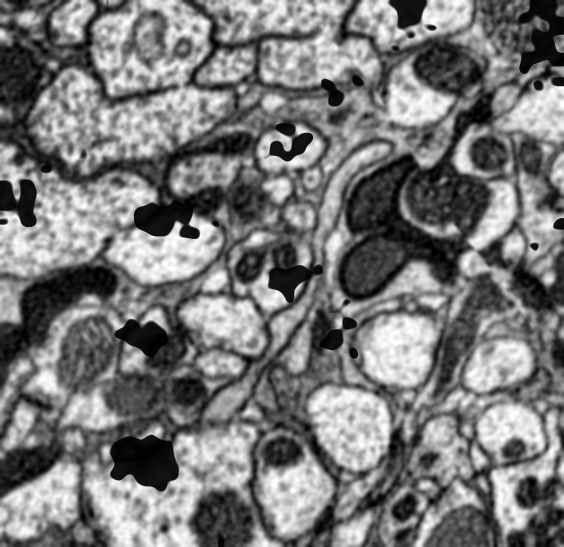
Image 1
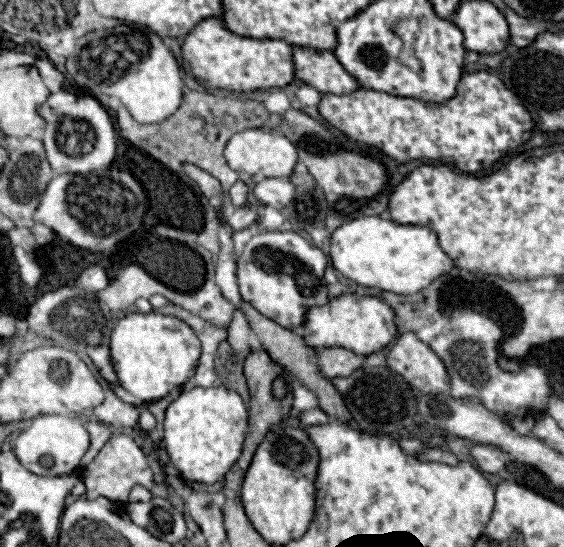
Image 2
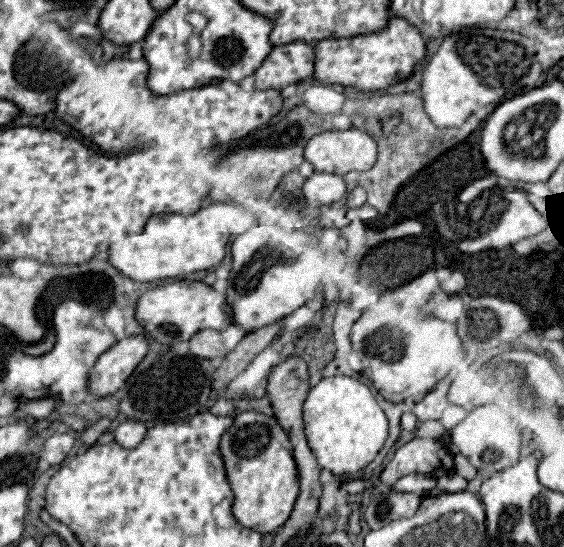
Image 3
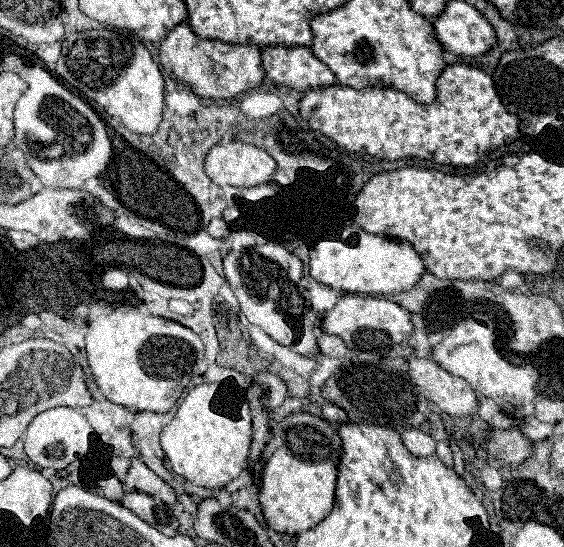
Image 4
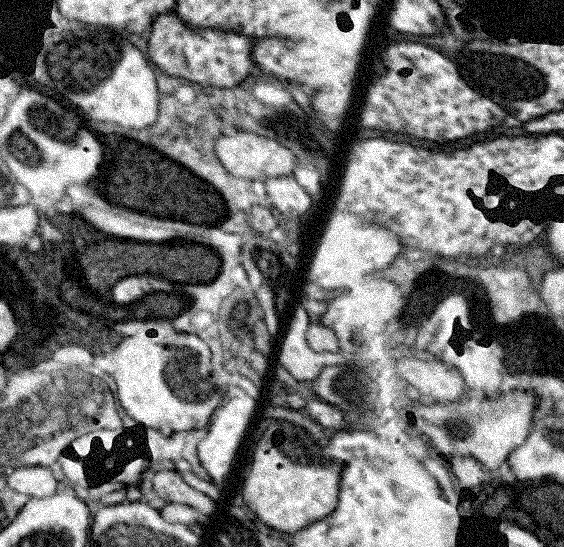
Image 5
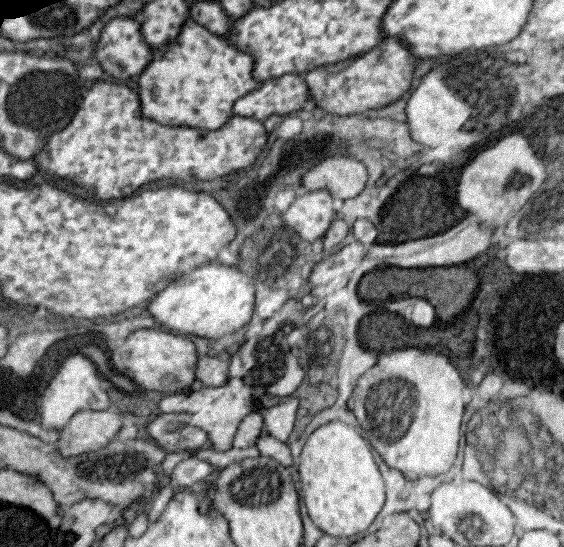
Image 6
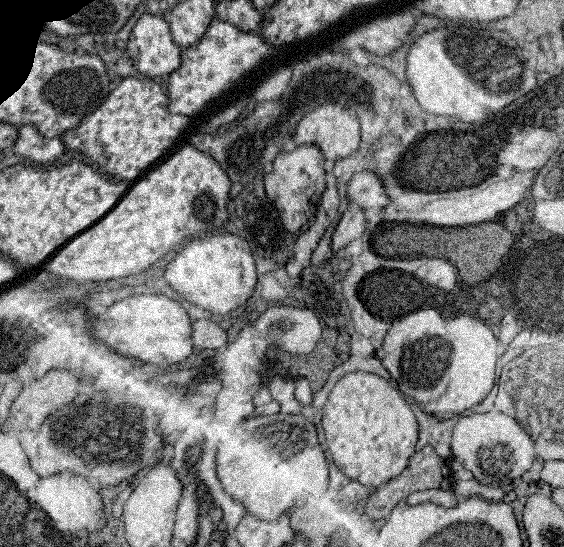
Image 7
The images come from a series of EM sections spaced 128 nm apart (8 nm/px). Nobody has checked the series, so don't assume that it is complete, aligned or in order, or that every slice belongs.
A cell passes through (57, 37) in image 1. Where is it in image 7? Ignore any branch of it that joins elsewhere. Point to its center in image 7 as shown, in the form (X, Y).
(151, 50)

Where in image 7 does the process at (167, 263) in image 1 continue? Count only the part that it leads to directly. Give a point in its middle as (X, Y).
(217, 275)

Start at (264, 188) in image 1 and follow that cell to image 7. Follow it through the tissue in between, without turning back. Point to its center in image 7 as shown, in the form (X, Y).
(293, 187)

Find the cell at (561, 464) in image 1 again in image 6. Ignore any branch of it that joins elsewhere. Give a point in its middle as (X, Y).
(542, 544)

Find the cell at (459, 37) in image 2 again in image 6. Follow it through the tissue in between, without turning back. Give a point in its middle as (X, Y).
(192, 85)

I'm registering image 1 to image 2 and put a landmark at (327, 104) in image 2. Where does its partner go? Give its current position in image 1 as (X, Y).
(232, 99)

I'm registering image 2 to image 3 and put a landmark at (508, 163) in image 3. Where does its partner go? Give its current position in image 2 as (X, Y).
(86, 160)

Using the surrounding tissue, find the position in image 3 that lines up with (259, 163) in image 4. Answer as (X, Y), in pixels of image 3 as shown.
(328, 151)

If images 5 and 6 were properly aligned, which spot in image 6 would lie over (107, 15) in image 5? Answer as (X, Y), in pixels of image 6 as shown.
(454, 37)

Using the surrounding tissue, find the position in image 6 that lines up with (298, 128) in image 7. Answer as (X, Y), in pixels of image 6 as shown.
(314, 175)

